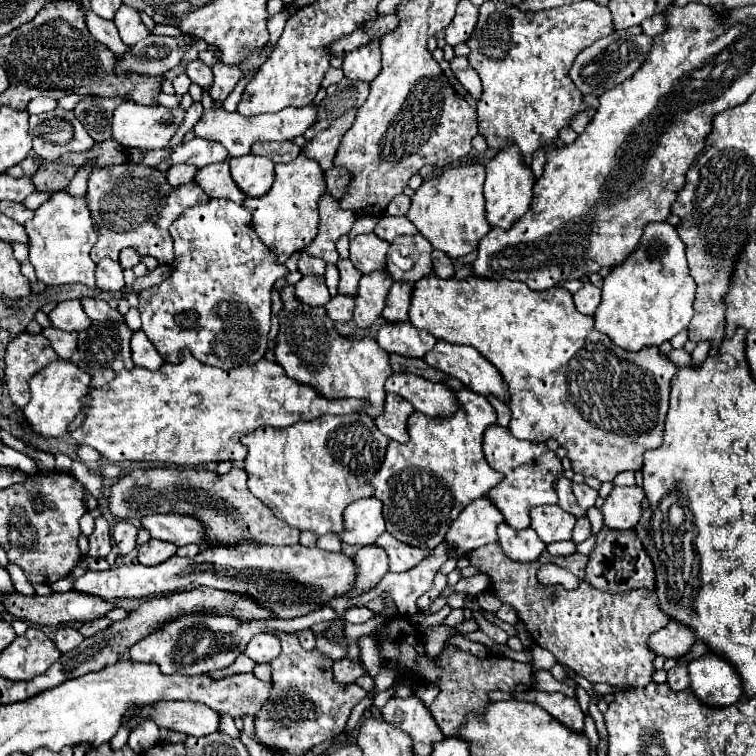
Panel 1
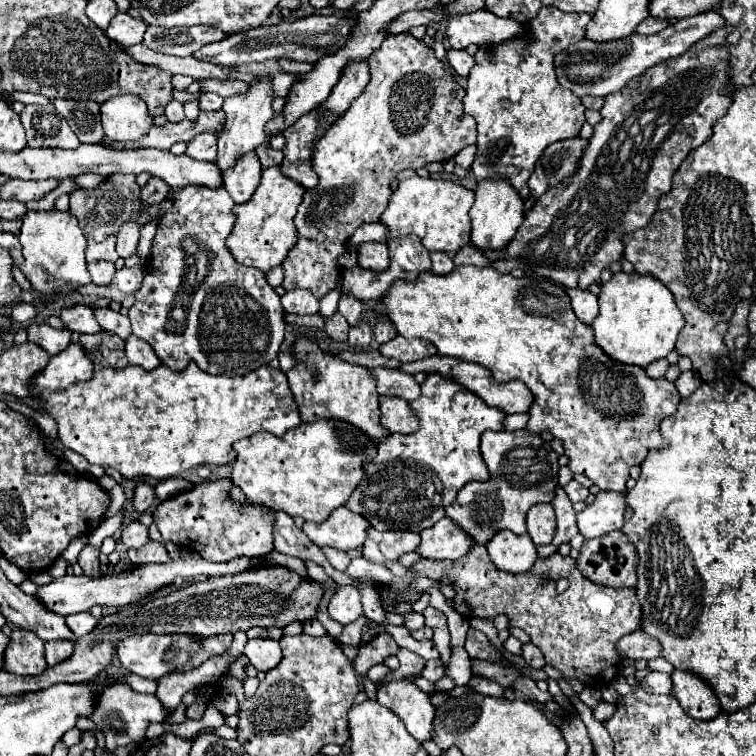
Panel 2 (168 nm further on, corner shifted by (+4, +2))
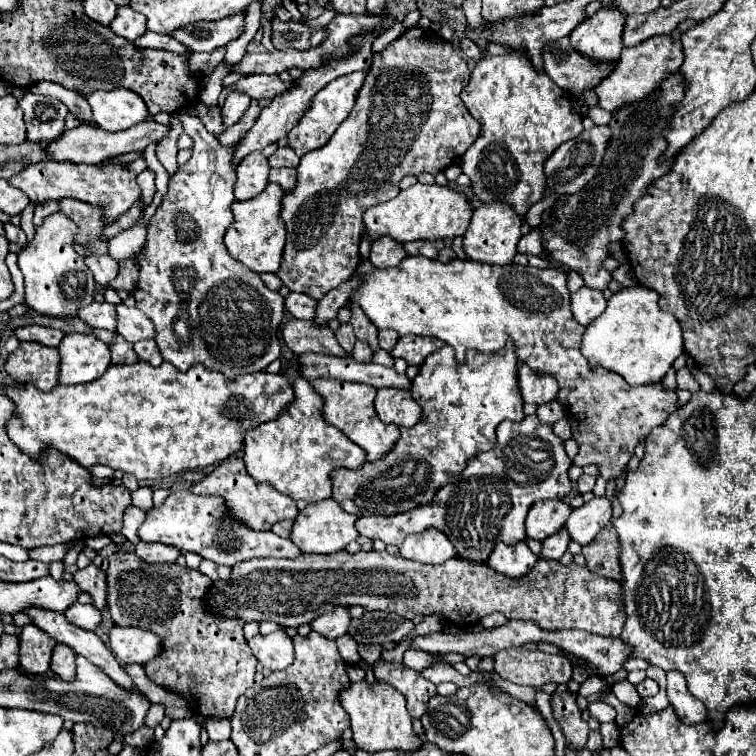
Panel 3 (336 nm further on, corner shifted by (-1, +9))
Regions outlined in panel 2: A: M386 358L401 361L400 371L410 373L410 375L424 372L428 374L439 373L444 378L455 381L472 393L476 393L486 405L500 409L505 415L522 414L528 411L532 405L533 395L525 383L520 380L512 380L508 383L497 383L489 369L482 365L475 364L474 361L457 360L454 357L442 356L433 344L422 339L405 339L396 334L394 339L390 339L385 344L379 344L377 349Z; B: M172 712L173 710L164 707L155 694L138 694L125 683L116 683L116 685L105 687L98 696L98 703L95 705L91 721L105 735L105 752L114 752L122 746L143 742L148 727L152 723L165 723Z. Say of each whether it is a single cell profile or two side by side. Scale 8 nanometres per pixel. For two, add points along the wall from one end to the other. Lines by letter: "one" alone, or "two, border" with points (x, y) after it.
A: two, border (437, 354), (419, 359), (402, 363)
B: one

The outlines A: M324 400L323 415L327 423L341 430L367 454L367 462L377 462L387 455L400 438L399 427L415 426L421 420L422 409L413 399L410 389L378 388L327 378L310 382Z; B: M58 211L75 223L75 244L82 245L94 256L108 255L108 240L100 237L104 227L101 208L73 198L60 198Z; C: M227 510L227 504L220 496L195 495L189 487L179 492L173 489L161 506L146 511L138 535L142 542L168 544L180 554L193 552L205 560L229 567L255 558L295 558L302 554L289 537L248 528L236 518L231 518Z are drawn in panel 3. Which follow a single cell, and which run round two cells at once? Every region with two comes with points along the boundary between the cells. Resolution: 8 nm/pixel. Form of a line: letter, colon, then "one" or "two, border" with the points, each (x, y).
A: two, border (377, 389), (373, 399), (376, 415), (386, 423), (394, 423), (398, 427)
B: one
C: one

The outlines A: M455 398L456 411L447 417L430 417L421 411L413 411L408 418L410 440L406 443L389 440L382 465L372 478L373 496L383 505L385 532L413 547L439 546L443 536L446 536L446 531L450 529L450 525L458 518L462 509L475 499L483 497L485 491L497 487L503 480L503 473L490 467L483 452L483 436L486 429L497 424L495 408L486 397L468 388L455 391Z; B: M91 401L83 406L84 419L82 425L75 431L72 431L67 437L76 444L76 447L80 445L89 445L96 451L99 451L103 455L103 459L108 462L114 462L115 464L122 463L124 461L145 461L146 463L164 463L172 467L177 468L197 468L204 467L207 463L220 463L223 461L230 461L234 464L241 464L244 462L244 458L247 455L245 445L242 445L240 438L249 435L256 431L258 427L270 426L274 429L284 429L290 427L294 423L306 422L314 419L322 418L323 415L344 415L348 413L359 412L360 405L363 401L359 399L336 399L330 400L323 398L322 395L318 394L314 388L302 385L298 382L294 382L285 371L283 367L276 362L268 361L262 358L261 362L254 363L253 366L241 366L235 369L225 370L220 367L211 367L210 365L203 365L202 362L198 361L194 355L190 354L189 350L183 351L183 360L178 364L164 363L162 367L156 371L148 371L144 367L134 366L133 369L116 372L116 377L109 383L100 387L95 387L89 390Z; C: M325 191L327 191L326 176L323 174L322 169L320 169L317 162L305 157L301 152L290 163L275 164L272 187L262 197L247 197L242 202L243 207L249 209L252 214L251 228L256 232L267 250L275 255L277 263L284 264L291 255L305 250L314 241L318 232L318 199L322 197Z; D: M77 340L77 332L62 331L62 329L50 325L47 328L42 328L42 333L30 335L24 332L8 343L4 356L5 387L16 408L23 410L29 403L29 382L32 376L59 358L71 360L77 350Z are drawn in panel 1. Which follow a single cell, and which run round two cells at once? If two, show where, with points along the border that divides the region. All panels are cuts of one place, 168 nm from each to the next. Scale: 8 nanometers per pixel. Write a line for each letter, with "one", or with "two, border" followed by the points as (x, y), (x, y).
A: one
B: one
C: one
D: two, border (42, 333), (50, 345), (59, 357)

